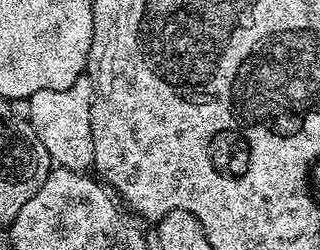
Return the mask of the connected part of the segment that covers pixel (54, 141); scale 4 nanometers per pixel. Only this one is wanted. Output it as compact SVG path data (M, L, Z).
M84 75L77 78L73 87L65 87L61 91L42 89L29 99L27 117L33 131L37 131L37 139L45 143L45 151L49 151L52 162L58 168L87 171L94 166L91 126L91 104L94 98L91 78Z

